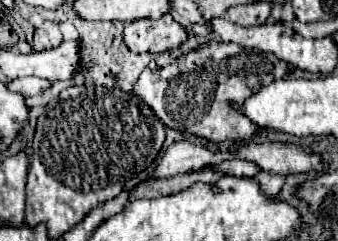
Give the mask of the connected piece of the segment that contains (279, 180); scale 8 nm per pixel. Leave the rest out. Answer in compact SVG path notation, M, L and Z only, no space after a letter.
M260 172L254 178L258 178L258 182L262 184L262 192L266 192L266 196L278 196L278 192L284 184L284 176L278 176L278 174Z

